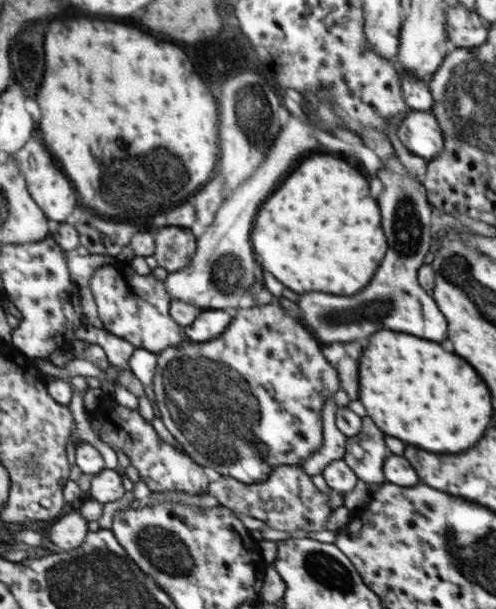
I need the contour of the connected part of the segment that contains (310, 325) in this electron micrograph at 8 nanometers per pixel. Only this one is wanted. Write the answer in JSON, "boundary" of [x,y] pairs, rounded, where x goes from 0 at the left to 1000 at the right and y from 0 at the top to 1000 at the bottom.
{"boundary":[[[796,250],[788,261],[770,264],[758,291],[772,300],[764,340],[772,353],[772,376],[780,389],[780,419],[752,452],[748,465],[708,488],[679,488],[663,481],[611,481],[597,501],[607,511],[603,527],[649,565],[708,562],[724,553],[744,553],[768,540],[804,540],[865,560],[901,557],[901,527],[885,509],[871,483],[859,479],[843,461],[843,447],[861,417],[875,411],[871,386],[877,379],[871,338],[861,327],[861,310],[833,284],[825,284]]]}

